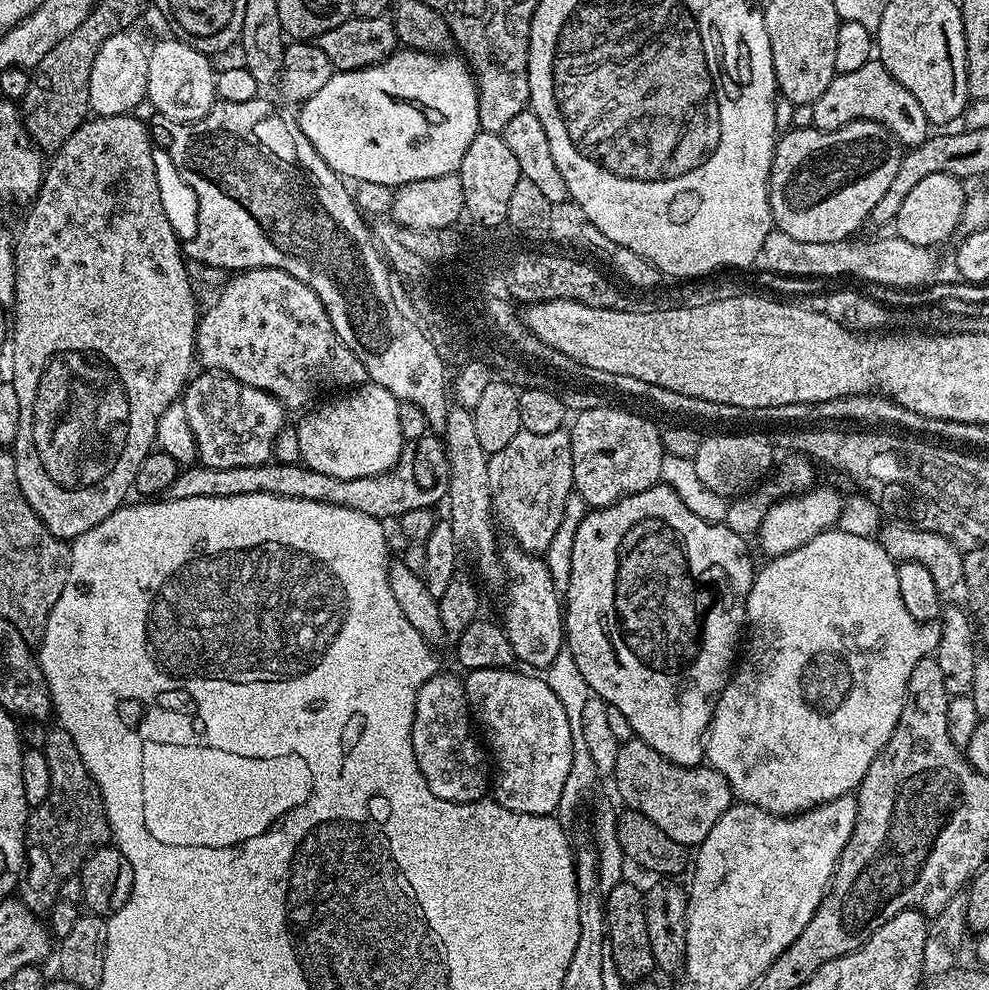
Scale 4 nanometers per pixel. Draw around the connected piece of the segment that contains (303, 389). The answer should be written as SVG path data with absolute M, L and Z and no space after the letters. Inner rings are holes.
M250 268L227 278L224 289L205 312L203 309L196 326L196 354L205 369L224 373L246 386L265 391L288 410L307 409L321 399L319 396L323 392L352 390L369 383L366 366L362 366L360 359L340 341L330 322L330 314L326 314L318 294L314 294L310 286L277 268Z

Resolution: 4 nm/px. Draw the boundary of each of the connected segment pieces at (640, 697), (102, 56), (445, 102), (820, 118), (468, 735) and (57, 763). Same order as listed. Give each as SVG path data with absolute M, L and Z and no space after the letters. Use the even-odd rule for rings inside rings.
M666 483L655 484L650 490L642 490L622 498L605 508L589 511L578 526L578 534L574 536L574 554L570 558L570 582L566 593L564 608L564 639L566 651L578 662L578 670L582 678L586 678L589 689L604 699L608 706L618 706L622 714L626 714L633 733L647 742L658 754L662 754L670 762L687 768L697 767L705 759L704 742L708 727L716 709L722 690L734 671L738 660L738 645L746 628L748 615L746 602L750 594L750 586L754 575L752 556L744 545L745 537L727 527L724 522L711 524L698 514L693 514L678 494Z
M131 31L118 32L102 42L90 71L89 106L98 116L127 116L148 95L148 52Z
M397 50L382 63L371 64L368 68L353 72L333 71L326 86L303 101L299 108L302 134L306 134L330 170L348 182L381 183L394 190L402 184L453 175L459 169L470 142L474 142L480 131L476 77L456 54Z
M876 58L868 60L866 66L858 70L836 75L830 86L826 86L826 94L816 100L812 109L812 127L823 132L838 130L855 120L869 120L890 130L892 137L902 146L920 144L930 135L930 125L922 106L918 106L918 98L896 81L890 70L886 70Z
M437 674L424 683L416 699L412 745L422 778L426 778L426 786L430 786L438 798L446 798L446 802L469 804L489 795L490 756L474 727L468 695L459 675Z
M53 726L44 744L42 743L42 751L47 764L50 765L50 794L46 794L43 802L29 811L28 830L24 838L24 871L20 873L18 885L18 898L30 911L37 914L52 911L66 878L77 875L89 854L105 847L112 835L108 820L104 816L104 799L100 797L100 791L90 770L86 770L78 754L78 746L74 746L74 738L70 738L65 728Z

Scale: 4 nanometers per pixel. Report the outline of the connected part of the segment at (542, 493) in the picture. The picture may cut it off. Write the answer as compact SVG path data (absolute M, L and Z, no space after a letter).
M521 430L506 446L488 457L490 474L490 494L492 507L497 521L513 536L515 547L524 552L543 554L547 552L550 542L554 542L554 533L562 524L562 514L566 510L566 498L573 495L574 458L572 457L572 438L567 431L554 434L530 434Z

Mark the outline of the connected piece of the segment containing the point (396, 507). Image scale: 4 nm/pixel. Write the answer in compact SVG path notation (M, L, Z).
M426 434L417 440L409 440L400 451L400 460L388 472L380 476L367 476L366 478L334 478L330 474L322 474L313 468L299 464L282 464L279 462L267 462L256 466L239 466L230 469L212 469L202 463L184 466L179 469L170 482L170 486L163 492L163 499L181 500L182 498L234 498L238 494L274 494L284 498L295 500L309 500L310 502L322 502L334 506L346 506L350 510L358 510L362 514L370 514L374 519L388 522L388 519L398 518L406 514L406 510L422 510L423 508L435 509L439 500L443 501L448 495L448 479L450 478L450 466L448 465L448 450L444 447L443 439L436 434Z

